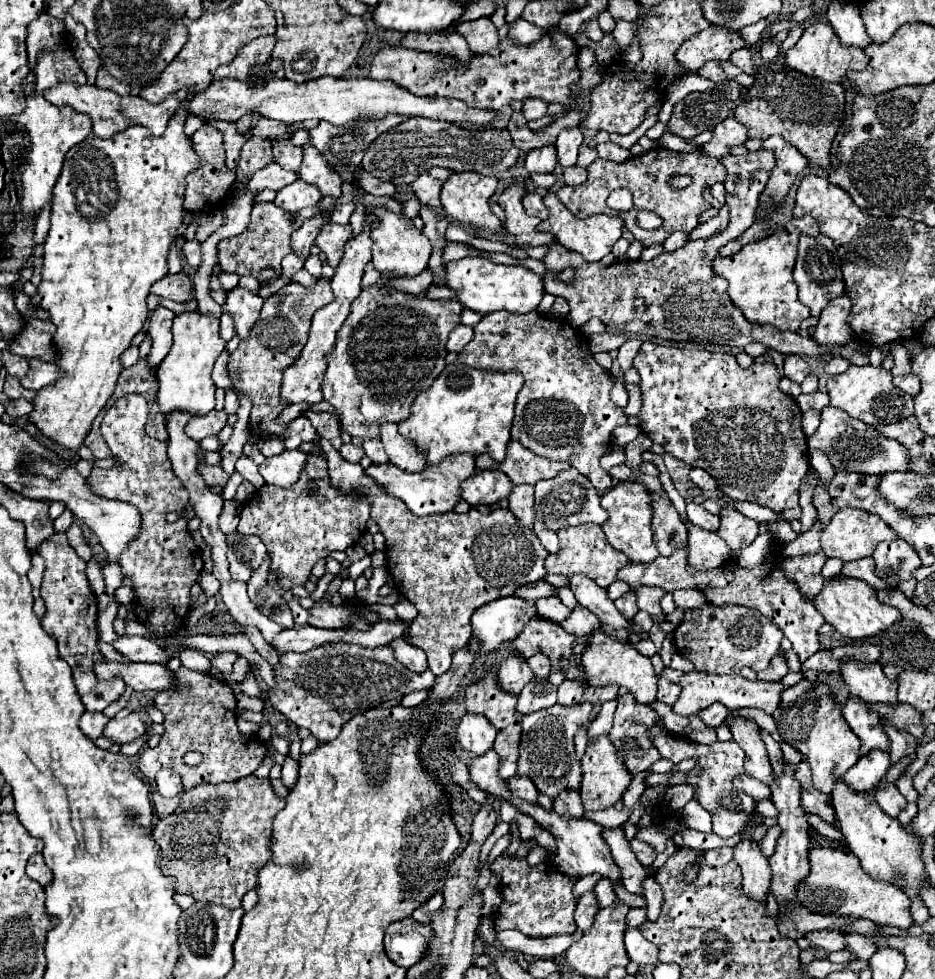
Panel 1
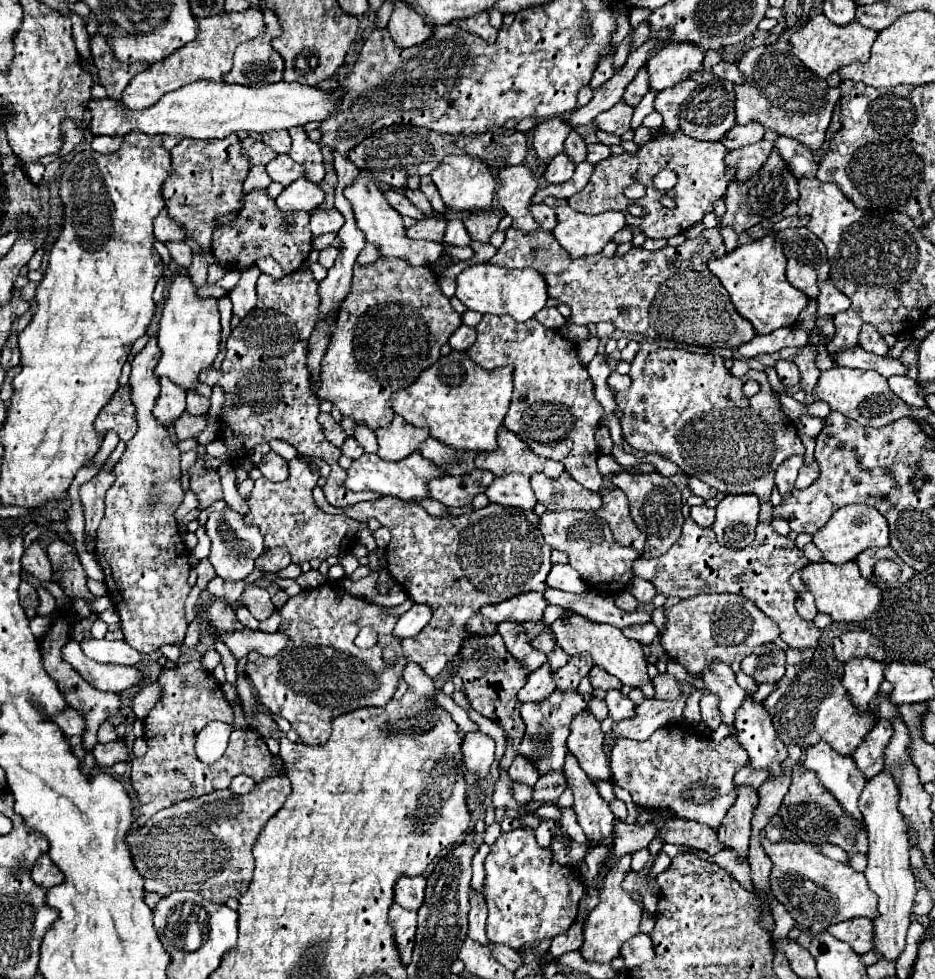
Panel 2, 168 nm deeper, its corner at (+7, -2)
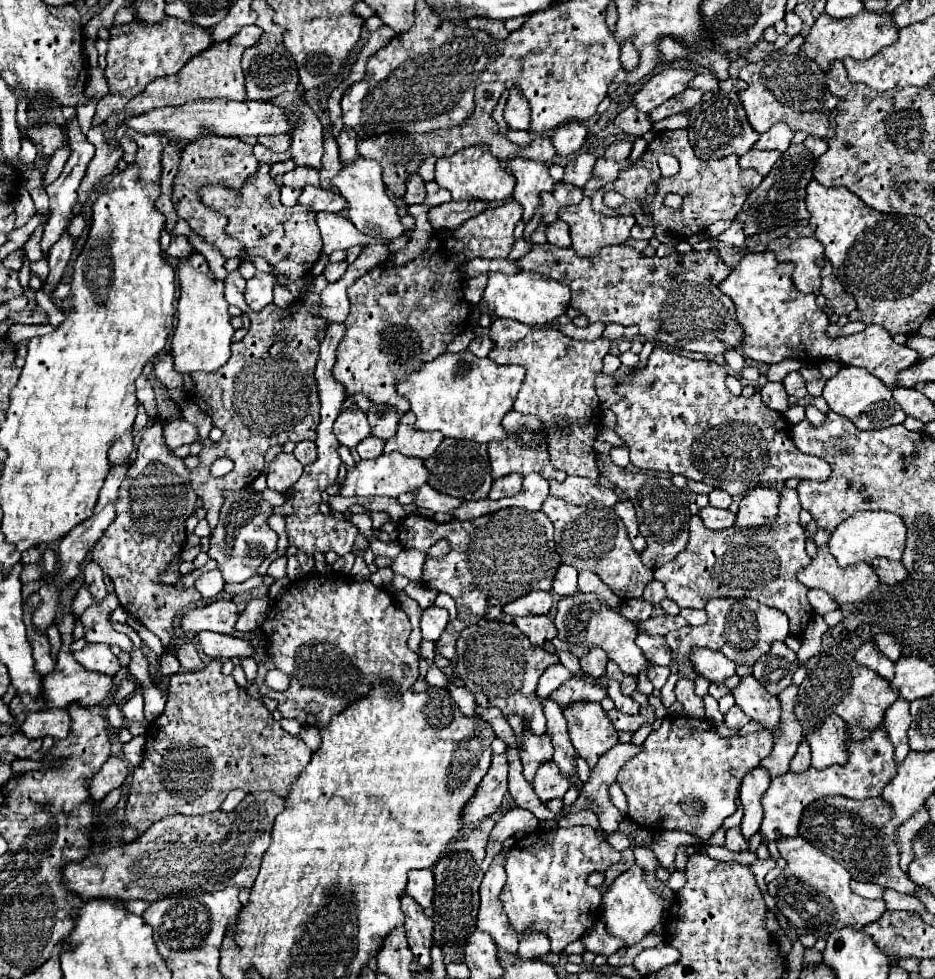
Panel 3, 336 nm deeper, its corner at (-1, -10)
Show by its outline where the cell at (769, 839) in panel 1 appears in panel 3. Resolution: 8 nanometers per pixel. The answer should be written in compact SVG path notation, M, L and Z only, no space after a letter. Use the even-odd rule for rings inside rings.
M878 728L872 732L870 738L864 742L852 742L846 736L848 744L848 762L844 766L830 766L824 770L808 768L806 772L794 774L786 772L778 778L772 780L770 788L766 790L762 798L764 806L764 820L760 826L760 832L768 840L778 840L782 836L798 836L798 822L804 806L808 806L814 798L826 796L826 794L842 794L848 798L864 800L864 798L874 798L880 796L882 788L894 778L896 774L896 764L894 764L894 746L886 738L886 734Z

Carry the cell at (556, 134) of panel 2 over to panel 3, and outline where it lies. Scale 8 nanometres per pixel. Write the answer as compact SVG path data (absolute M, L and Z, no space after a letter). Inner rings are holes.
M576 120L562 124L552 132L552 144L558 156L570 156L578 152L584 140L586 140L586 128L582 122L576 122Z

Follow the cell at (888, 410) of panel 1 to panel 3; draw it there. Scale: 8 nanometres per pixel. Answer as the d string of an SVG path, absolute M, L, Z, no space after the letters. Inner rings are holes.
M842 366L834 378L826 380L822 396L834 412L850 418L860 430L882 430L894 424L902 424L906 418L902 408L894 402L892 390L882 380L872 376L866 368Z

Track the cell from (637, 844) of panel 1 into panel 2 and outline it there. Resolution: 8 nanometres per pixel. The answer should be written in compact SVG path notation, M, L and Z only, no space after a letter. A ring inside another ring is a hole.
M672 818L666 822L662 830L658 830L658 836L662 836L668 844L682 844L698 850L706 850L708 854L718 854L724 850L724 846L718 840L718 832L710 826L702 826L694 820L682 820Z

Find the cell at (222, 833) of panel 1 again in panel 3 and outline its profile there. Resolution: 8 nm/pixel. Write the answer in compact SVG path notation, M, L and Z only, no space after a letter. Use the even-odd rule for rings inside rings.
M270 792L248 794L232 812L214 810L202 816L168 816L154 822L140 838L128 844L118 844L110 850L92 852L84 860L66 862L62 868L62 884L76 892L82 900L90 898L122 898L122 900L162 900L180 894L204 894L224 888L254 888L256 874L260 870L262 854L270 846L270 830L276 816L284 810L284 798Z

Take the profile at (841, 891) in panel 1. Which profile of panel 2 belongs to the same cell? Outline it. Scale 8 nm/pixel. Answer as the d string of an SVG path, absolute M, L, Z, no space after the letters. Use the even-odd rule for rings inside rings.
M764 838L762 846L774 864L770 872L772 892L802 928L818 934L824 932L834 922L858 916L866 916L872 920L876 918L878 898L868 888L864 874L856 872L852 866L824 856L814 844L798 840L780 840L774 844Z

